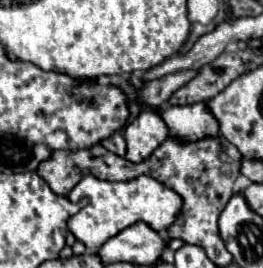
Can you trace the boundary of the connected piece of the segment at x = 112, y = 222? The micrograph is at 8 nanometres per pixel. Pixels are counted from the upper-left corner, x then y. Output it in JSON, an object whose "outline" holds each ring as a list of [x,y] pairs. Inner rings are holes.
{"outline":[[[88,174],[72,188],[68,198],[80,204],[80,212],[68,220],[68,230],[92,252],[136,222],[146,222],[156,232],[166,230],[178,216],[182,204],[176,192],[164,188],[164,184],[150,176],[138,176],[136,180],[128,182],[108,182]]]}

